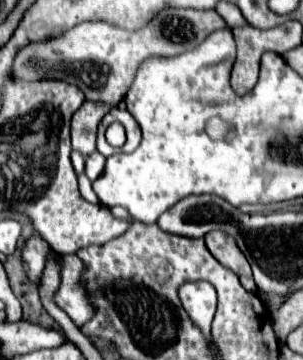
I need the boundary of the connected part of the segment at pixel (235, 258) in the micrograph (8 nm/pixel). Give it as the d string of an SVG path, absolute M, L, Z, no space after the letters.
M211 231L205 235L205 243L207 243L207 249L213 253L213 257L221 265L225 265L227 269L233 269L237 273L241 285L247 291L257 291L249 263L245 259L245 255L239 251L237 243L229 235L225 235L221 231Z

